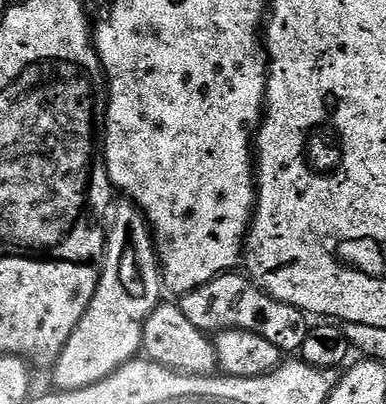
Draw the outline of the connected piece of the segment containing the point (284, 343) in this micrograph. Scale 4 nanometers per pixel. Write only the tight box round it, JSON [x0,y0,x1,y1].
[178,273,309,353]

